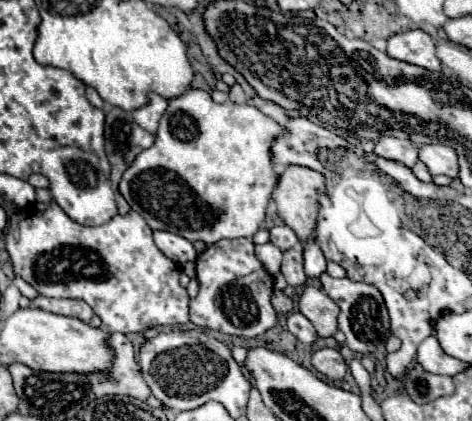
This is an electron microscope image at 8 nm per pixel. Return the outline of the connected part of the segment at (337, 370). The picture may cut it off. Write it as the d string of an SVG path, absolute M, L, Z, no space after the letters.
M335 348L317 350L311 358L311 364L315 366L317 372L321 372L323 376L327 376L331 380L343 380L345 372L347 372L347 364Z

